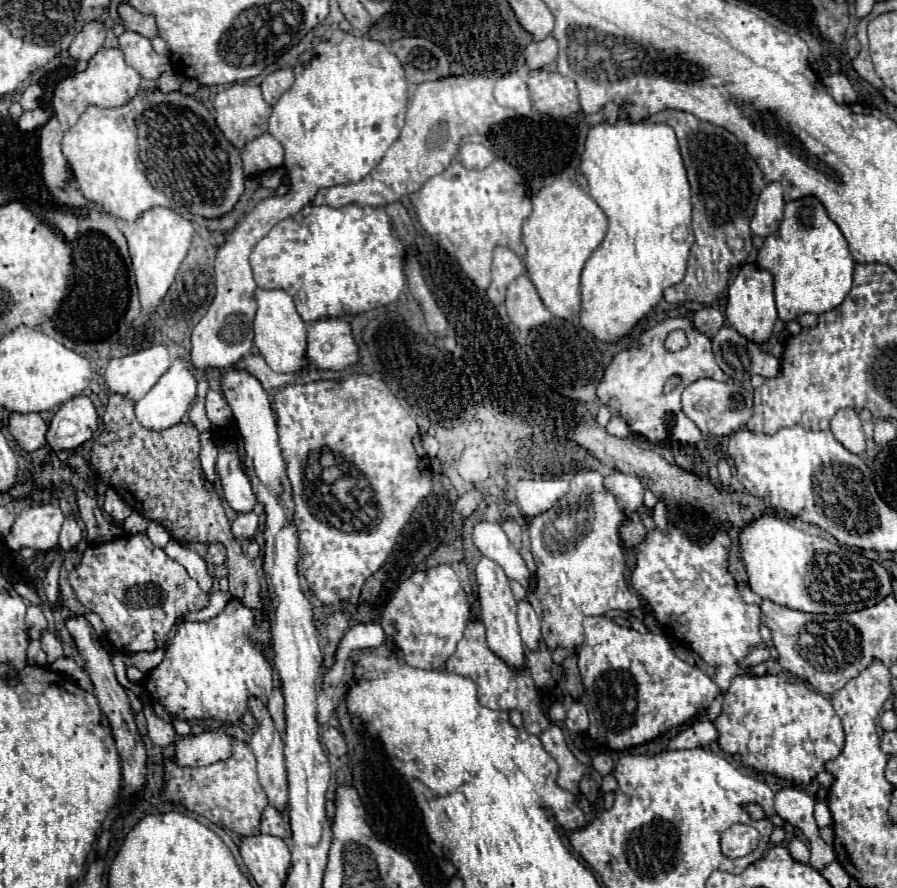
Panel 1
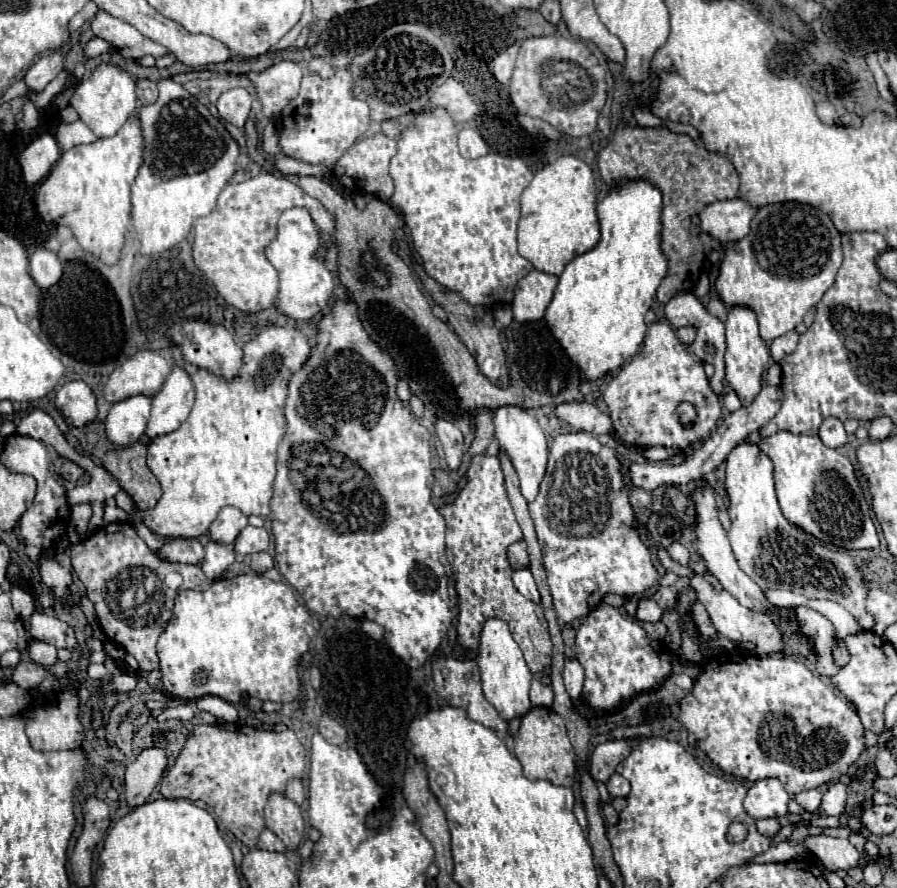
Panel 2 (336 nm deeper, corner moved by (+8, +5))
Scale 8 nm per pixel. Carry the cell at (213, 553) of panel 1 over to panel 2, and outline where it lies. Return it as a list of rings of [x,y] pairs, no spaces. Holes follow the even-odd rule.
[[[173,539],[163,543],[157,551],[163,561],[177,561],[177,563],[201,563],[203,561],[203,545],[197,539]]]

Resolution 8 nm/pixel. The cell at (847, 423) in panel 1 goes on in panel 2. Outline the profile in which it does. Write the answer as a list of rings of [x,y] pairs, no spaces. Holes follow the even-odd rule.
[[[837,417],[823,419],[823,423],[819,427],[819,437],[831,449],[837,449],[837,447],[847,443],[847,433],[843,429],[843,423]]]

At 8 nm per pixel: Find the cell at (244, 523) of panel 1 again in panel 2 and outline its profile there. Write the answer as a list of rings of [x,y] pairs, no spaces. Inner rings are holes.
[[[247,525],[235,541],[235,551],[241,555],[267,551],[269,549],[269,533],[265,529],[257,529]]]

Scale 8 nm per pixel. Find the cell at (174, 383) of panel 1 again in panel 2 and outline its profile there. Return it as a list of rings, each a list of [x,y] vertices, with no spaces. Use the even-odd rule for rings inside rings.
[[[135,395],[115,403],[105,421],[107,439],[115,445],[133,445],[145,433],[151,411],[151,399]]]

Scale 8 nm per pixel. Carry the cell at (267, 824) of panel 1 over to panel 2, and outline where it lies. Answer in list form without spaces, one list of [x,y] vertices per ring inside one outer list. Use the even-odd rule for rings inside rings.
[[[265,829],[259,837],[259,843],[257,843],[259,849],[267,849],[267,851],[277,851],[277,853],[285,853],[285,845],[283,841],[269,829]]]

